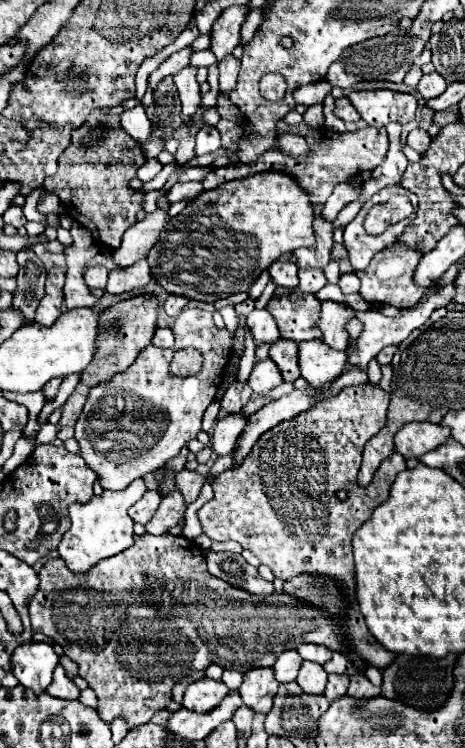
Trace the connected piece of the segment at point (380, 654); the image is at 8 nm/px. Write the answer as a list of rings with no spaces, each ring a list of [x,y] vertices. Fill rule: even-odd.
[[[134,535],[134,545],[112,559],[96,565],[88,573],[72,573],[64,567],[60,557],[50,559],[40,571],[40,587],[30,601],[30,619],[36,633],[44,633],[64,649],[64,655],[78,663],[78,675],[94,689],[98,697],[98,715],[106,723],[114,717],[124,717],[128,727],[134,729],[152,719],[152,715],[166,707],[170,689],[174,683],[196,671],[206,671],[208,665],[216,663],[222,669],[234,669],[246,673],[256,667],[272,667],[274,659],[302,643],[316,643],[328,649],[340,647],[340,631],[352,635],[356,651],[362,659],[368,659],[374,667],[386,669],[396,653],[386,651],[368,631],[360,613],[348,611],[352,623],[340,627],[332,619],[320,619],[320,611],[292,599],[284,593],[274,595],[252,595],[230,587],[222,579],[208,573],[204,551],[186,537],[176,535]]]

